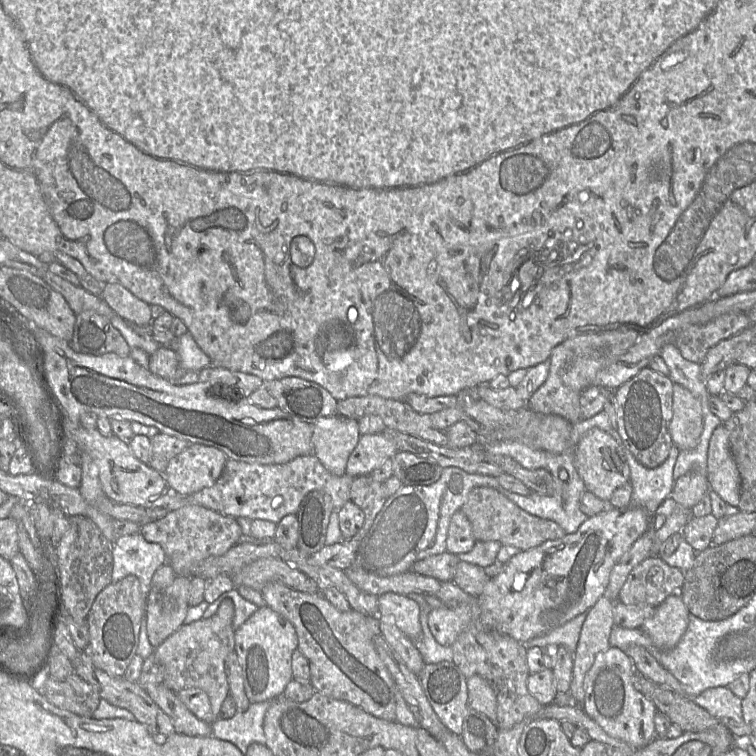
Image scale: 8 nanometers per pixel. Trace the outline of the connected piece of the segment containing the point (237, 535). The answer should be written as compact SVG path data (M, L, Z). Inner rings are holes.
M186 505L169 512L165 517L141 525L140 534L151 543L159 544L166 555L166 563L177 576L194 577L195 567L210 556L224 555L229 549L239 543L243 535L236 518L225 516L199 505Z

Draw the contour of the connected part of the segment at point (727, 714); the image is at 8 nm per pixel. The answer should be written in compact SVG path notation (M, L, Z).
M727 686L709 688L700 695L693 698L694 702L708 711L708 713L719 721L732 719L735 722L743 722L742 699L737 697Z

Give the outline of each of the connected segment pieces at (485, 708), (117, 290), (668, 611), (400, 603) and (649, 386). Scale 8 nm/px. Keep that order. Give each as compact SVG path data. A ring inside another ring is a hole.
M479 675L467 678L467 694L469 707L495 723L497 719L497 697L489 682Z
M104 284L101 297L127 322L141 326L152 323L151 305L136 297L121 284Z
M676 592L655 607L654 613L643 622L640 629L656 648L670 650L685 633L689 614L681 595Z
M387 592L378 596L377 615L382 621L391 621L412 641L422 636L420 606L407 595Z
M643 368L614 391L617 403L617 431L625 446L646 468L656 468L668 457L673 441L669 424L673 418L673 386L669 376Z

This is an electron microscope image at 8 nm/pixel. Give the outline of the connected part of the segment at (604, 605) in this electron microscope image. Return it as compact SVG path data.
M602 596L587 611L578 646L573 654L573 679L570 686L571 701L581 707L584 698L584 679L598 653L609 647L609 637L614 627L613 602Z

